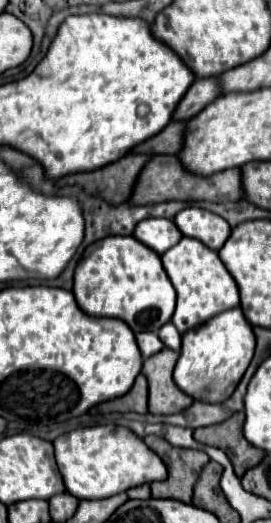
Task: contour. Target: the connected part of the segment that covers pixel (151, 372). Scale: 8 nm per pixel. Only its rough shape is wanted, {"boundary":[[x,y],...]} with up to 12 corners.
{"boundary":[[177,351],[143,363],[149,413],[181,413],[193,399],[173,381]]}

